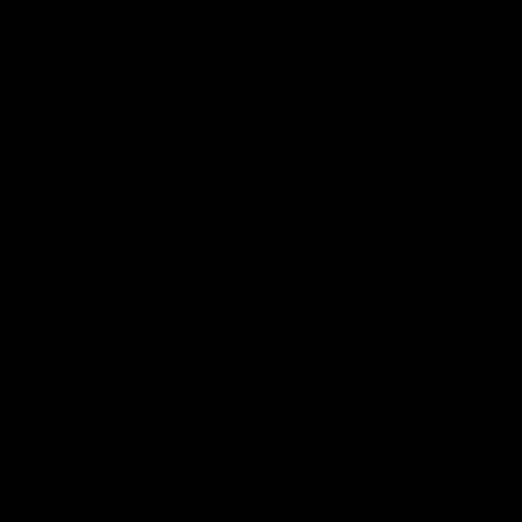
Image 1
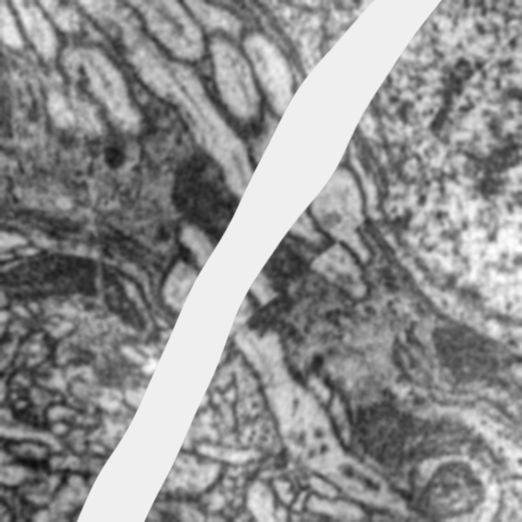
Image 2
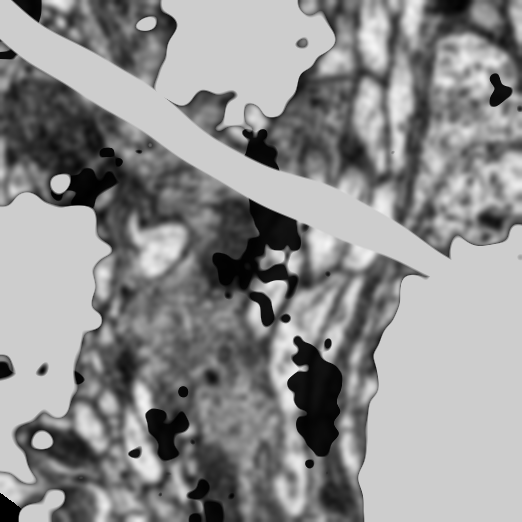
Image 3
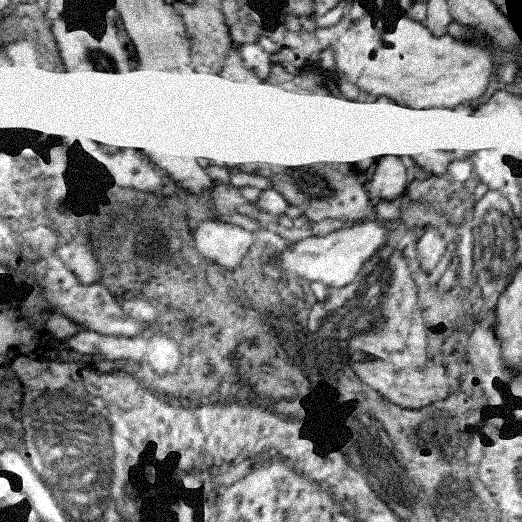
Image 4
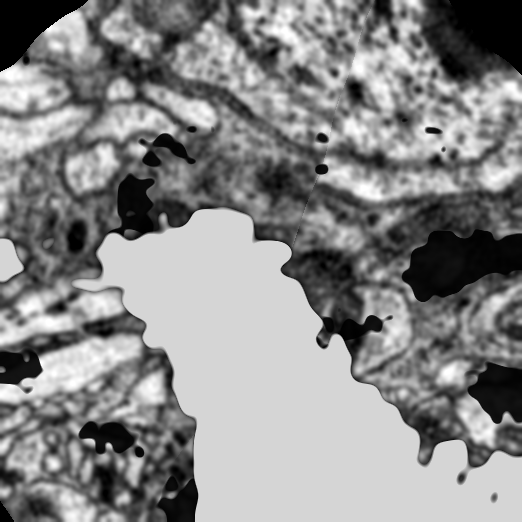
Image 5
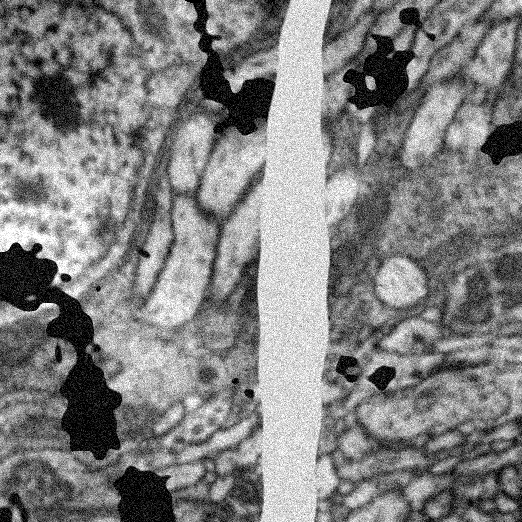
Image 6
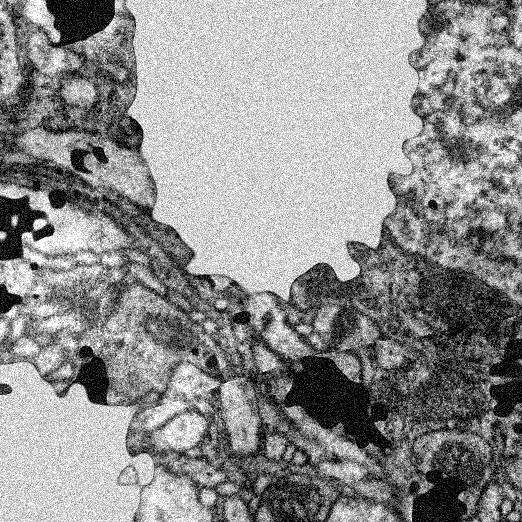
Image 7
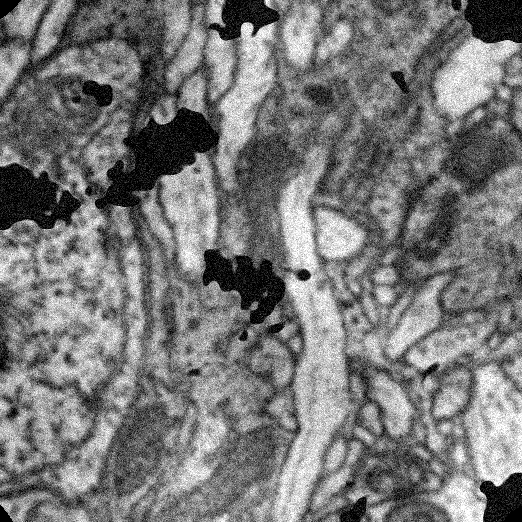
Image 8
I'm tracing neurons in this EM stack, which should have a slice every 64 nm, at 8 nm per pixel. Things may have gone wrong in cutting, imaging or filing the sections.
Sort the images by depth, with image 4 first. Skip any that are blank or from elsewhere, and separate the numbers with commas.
4, 5, 7, 8, 2, 6, 3

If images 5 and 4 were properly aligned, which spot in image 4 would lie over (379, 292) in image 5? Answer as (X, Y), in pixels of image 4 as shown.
(383, 379)

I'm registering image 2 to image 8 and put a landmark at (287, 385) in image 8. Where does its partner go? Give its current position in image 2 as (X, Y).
(333, 394)

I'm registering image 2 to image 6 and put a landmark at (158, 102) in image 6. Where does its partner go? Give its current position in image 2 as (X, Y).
(308, 37)

